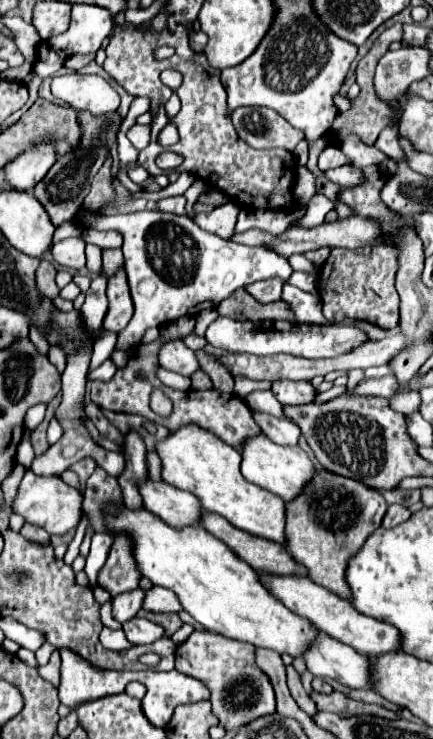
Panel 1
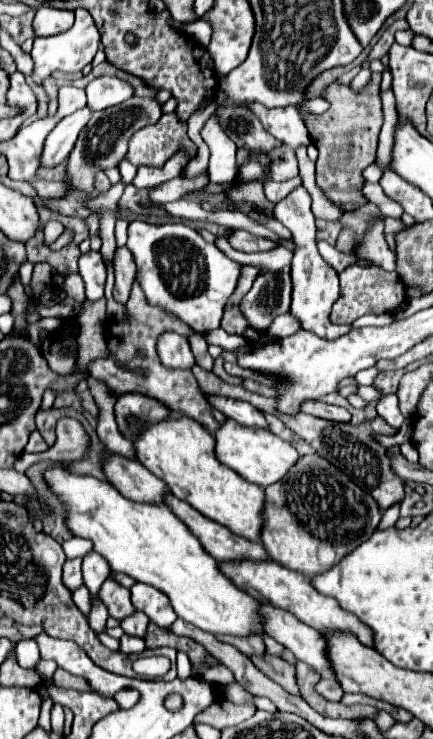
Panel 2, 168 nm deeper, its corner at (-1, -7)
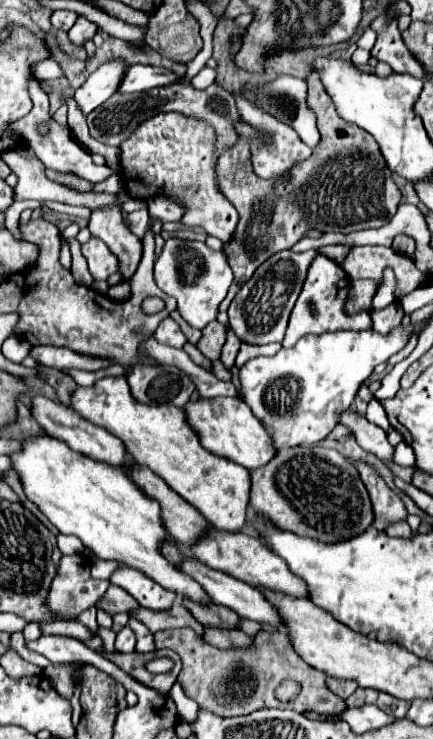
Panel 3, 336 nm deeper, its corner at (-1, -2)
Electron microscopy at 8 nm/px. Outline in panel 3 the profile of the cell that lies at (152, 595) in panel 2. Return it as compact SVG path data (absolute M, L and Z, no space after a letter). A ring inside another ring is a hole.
M121 565L109 579L113 585L125 589L131 597L137 599L137 603L141 607L153 609L153 611L165 611L173 605L175 597L171 591L165 591L165 587L161 587L159 583L153 583L153 579L149 579L143 571L131 569Z

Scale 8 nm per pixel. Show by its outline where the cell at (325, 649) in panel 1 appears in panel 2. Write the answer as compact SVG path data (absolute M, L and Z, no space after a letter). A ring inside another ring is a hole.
M263 604L261 614L265 622L265 632L269 636L291 650L297 660L309 664L309 668L313 668L319 676L333 676L333 666L327 660L327 640L315 628L299 622L291 612L273 608L271 604Z

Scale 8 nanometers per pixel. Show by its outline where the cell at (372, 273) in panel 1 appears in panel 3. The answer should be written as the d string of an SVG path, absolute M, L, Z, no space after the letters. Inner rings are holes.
M351 281L351 291L347 299L345 311L355 315L361 311L371 309L371 299L377 293L377 283L375 281Z

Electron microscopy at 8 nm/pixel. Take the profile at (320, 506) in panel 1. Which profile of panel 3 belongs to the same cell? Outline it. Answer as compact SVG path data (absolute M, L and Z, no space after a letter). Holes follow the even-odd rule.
M289 447L251 475L249 503L255 513L269 519L285 531L339 543L363 533L373 523L373 509L355 465L335 449L325 447Z

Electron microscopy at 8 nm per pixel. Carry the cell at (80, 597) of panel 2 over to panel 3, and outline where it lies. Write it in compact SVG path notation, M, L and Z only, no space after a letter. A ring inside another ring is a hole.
M91 607L91 609L87 609L87 611L83 611L77 619L93 633L93 635L97 635L97 629L99 629L99 625L97 625L97 619L95 619L95 613L97 613L97 609L95 607Z

